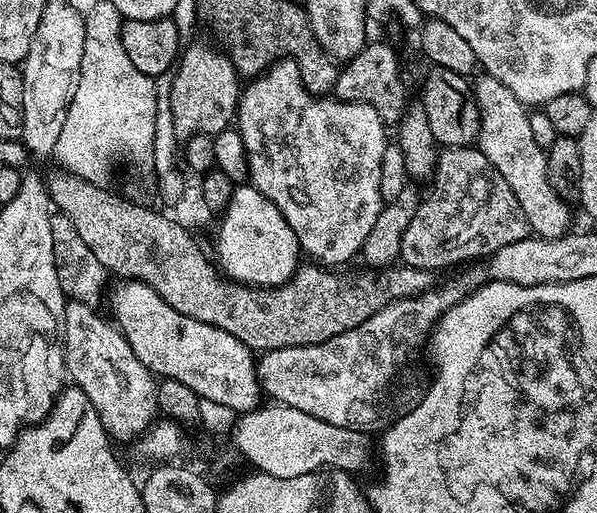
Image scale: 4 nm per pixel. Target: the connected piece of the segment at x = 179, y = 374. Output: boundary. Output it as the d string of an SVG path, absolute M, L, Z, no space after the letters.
M115 281L109 287L108 302L109 298L111 310L109 313L113 321L128 340L132 352L136 352L140 364L148 367L151 374L159 379L171 378L186 384L201 400L224 404L224 408L234 411L238 416L257 411L263 405L264 393L258 381L255 351L249 350L244 343L236 340L236 336L212 324L204 324L200 320L192 320L192 316L176 312L172 304L165 302L155 290L148 288L148 284L143 282Z

